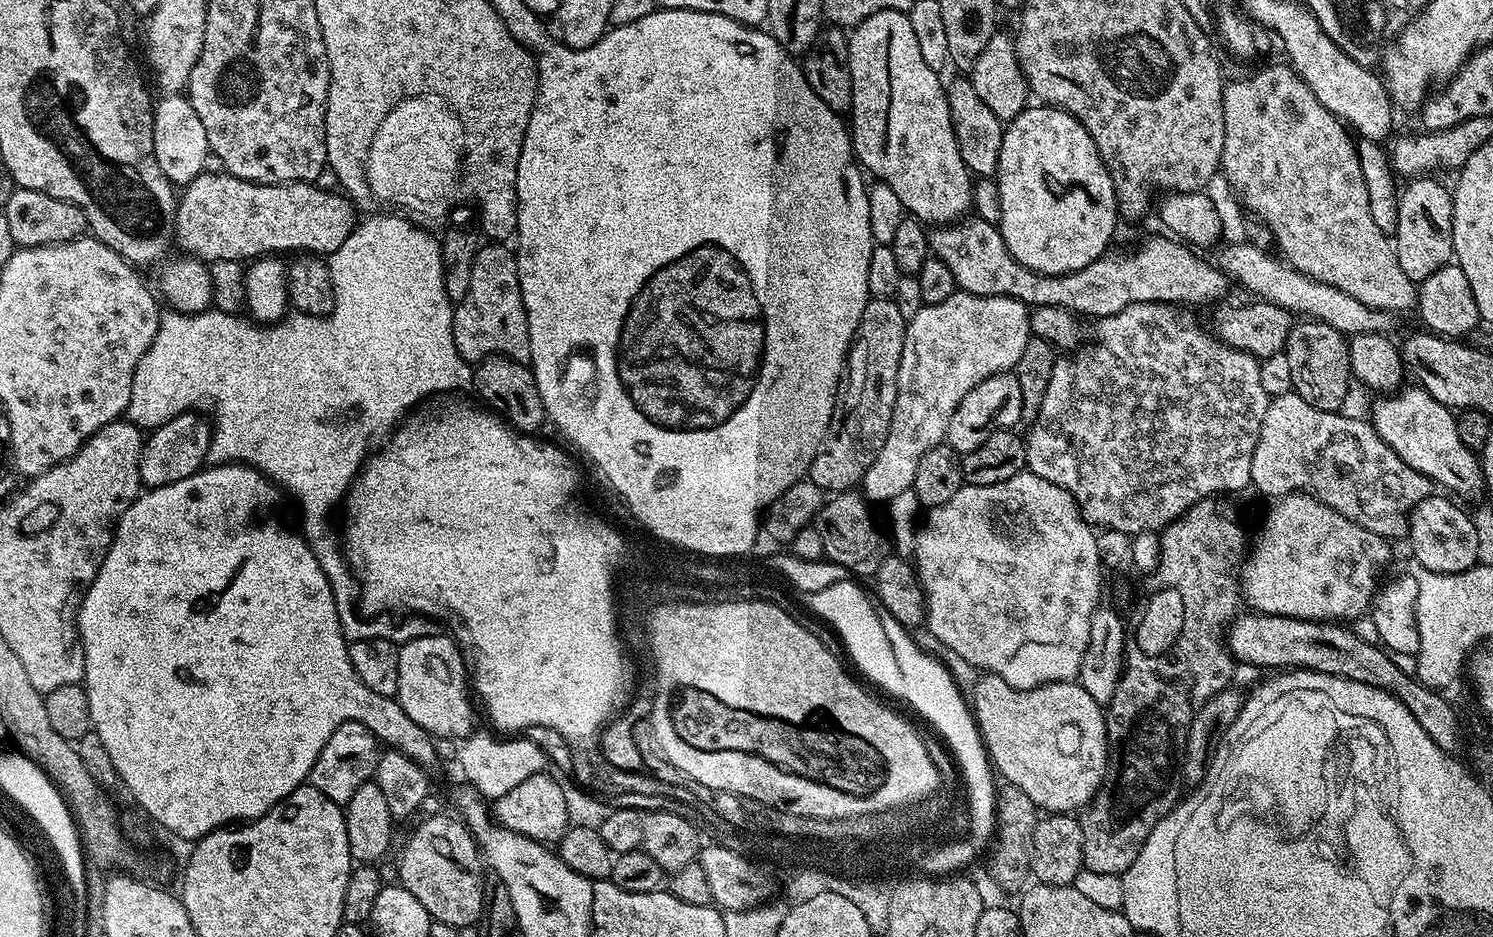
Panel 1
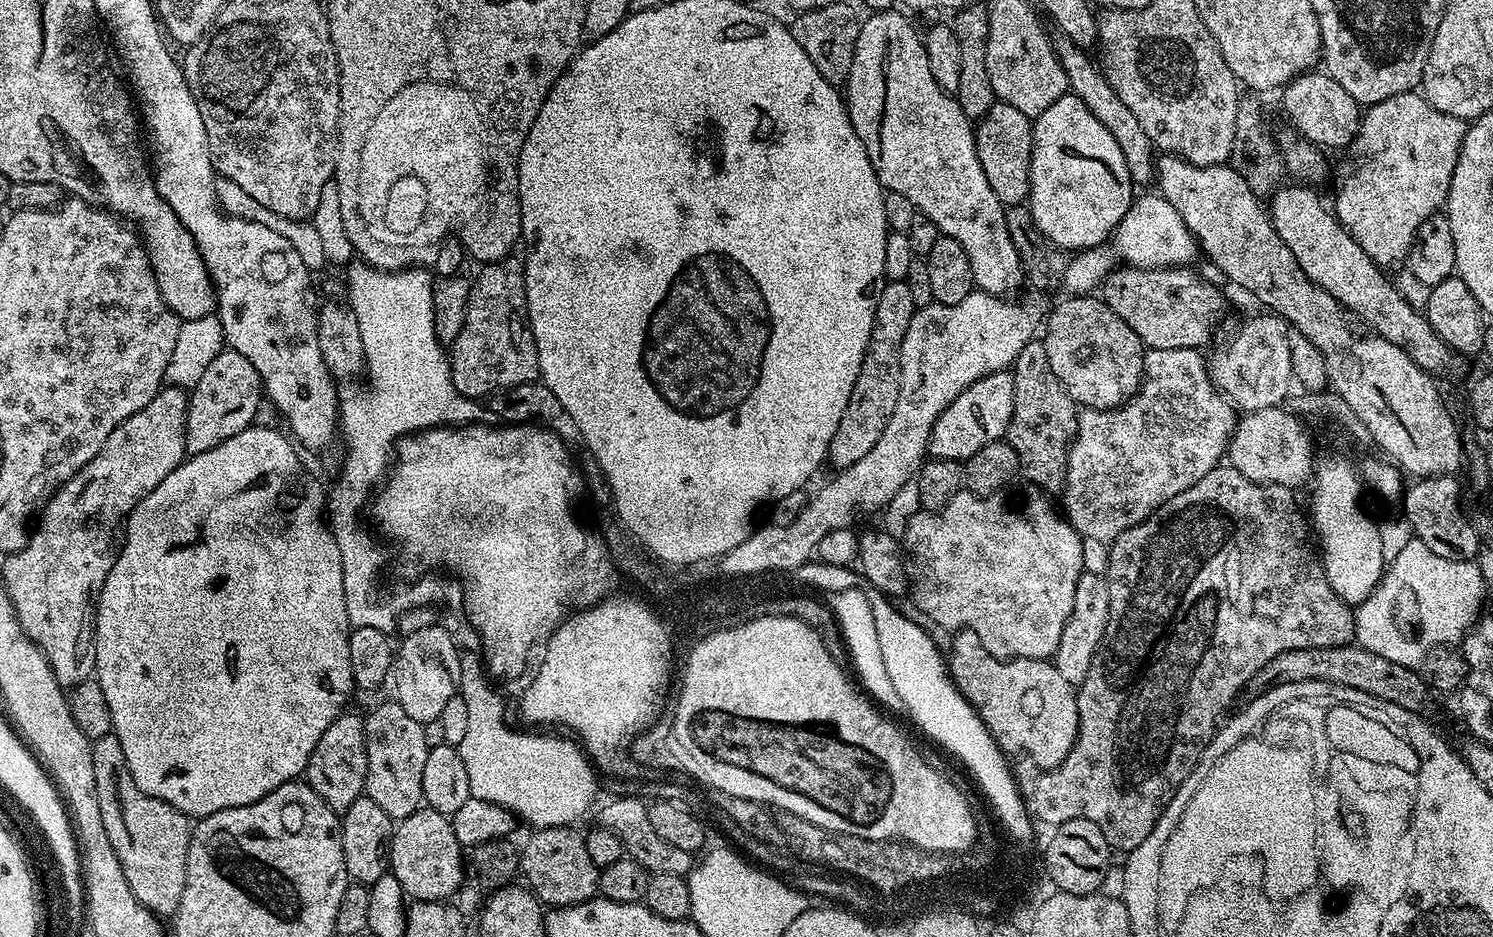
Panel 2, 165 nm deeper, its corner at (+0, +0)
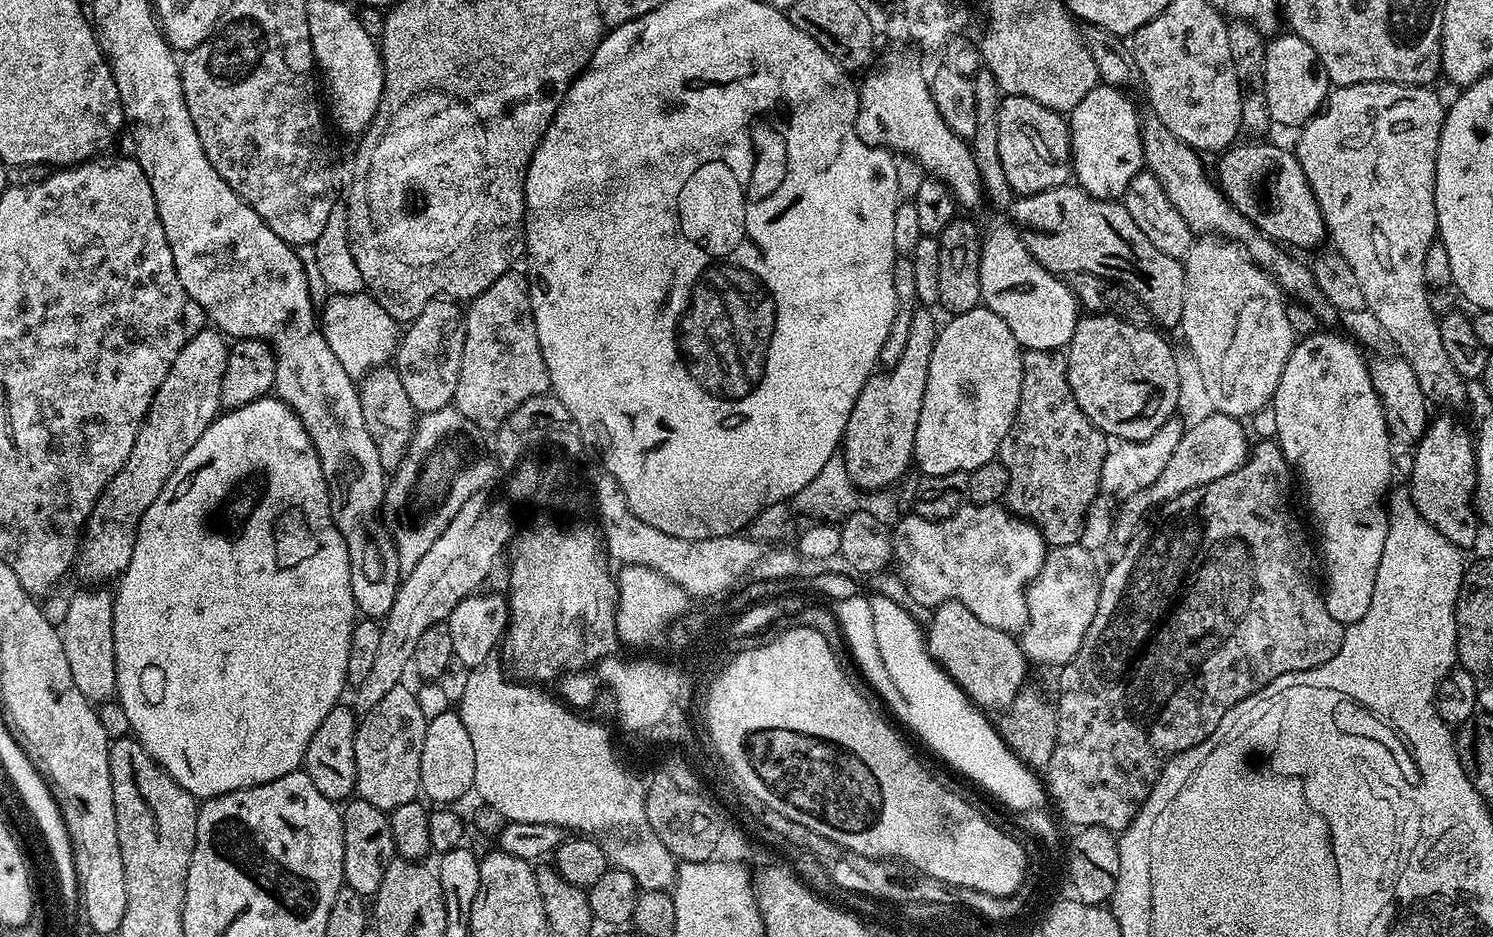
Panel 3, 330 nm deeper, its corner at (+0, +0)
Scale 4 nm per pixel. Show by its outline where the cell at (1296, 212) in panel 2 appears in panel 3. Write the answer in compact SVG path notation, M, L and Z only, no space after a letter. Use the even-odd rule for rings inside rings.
M1240 142L1227 149L1217 160L1220 161L1216 164L1216 172L1214 168L1214 179L1220 191L1269 240L1311 250L1319 249L1323 245L1320 243L1325 243L1322 210L1314 198L1314 190L1310 190L1306 182L1306 174L1302 174L1295 151L1278 149L1269 142Z

